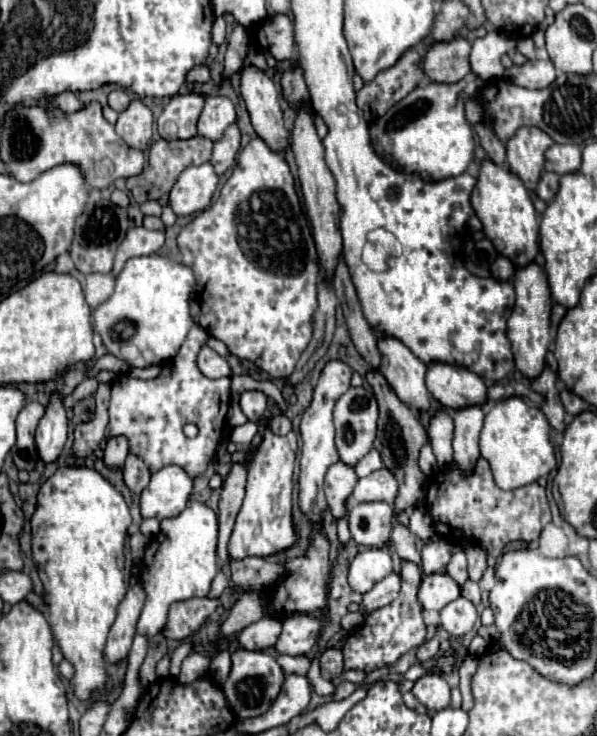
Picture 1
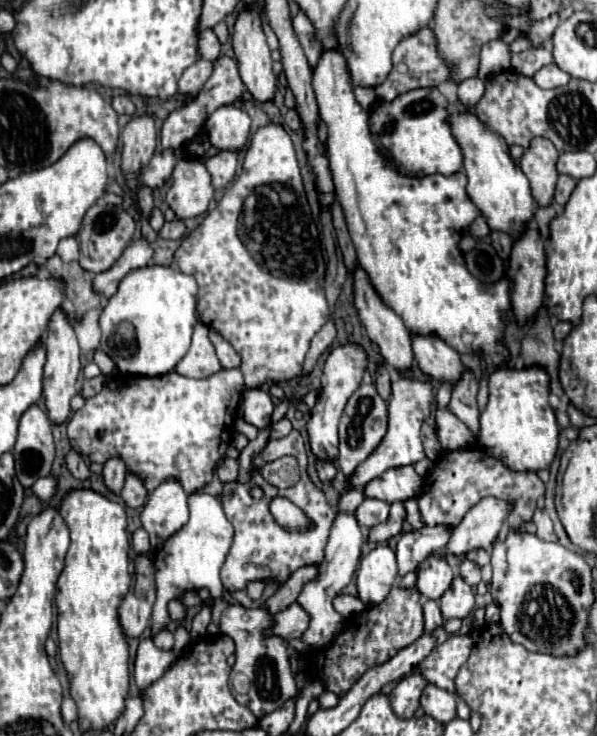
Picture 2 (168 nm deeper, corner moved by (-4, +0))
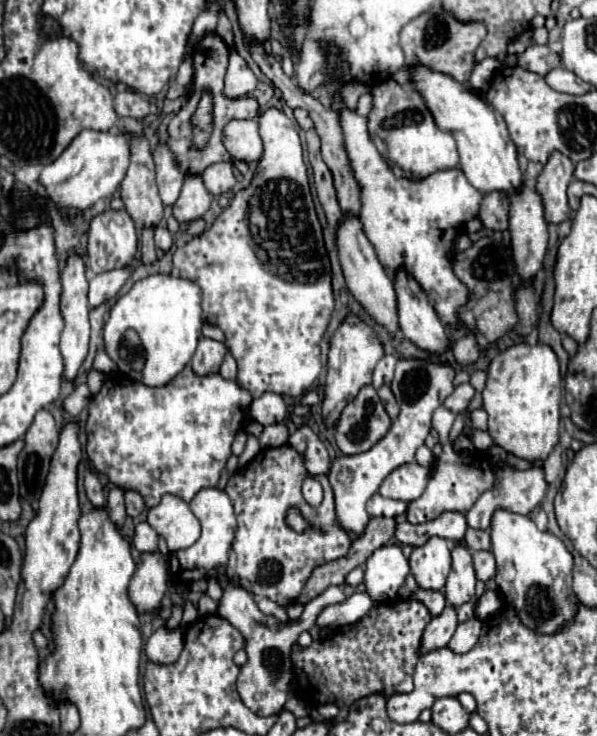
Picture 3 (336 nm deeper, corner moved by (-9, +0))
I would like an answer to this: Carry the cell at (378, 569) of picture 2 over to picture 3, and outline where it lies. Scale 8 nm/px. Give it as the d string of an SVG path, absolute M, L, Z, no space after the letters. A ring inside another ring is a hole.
M387 543L365 563L365 589L375 603L397 599L397 591L409 575L409 563L399 545Z

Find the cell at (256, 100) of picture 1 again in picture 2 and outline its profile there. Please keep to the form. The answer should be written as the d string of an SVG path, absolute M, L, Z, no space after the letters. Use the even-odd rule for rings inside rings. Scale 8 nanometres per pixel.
M244 7L238 11L238 17L234 23L234 33L232 33L232 45L234 45L234 53L238 59L238 67L240 67L240 77L242 77L244 85L248 87L248 91L252 93L252 97L258 101L272 101L274 89L276 89L276 77L272 73L270 49L266 43L258 7Z

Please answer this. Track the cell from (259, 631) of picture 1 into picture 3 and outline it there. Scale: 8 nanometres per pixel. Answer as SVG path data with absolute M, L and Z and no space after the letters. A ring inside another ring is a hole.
M355 593L353 597L345 599L337 605L327 605L315 619L317 627L343 627L349 623L355 623L361 619L369 609L373 607L373 601L367 597L367 593Z

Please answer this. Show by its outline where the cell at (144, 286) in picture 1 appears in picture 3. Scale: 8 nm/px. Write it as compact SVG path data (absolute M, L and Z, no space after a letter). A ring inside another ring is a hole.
M155 273L133 283L133 287L125 295L121 295L113 305L109 319L105 323L105 351L117 363L117 369L121 373L149 387L159 387L159 385L167 385L167 381L171 381L191 361L191 355L201 337L201 327L203 327L203 319L201 319L199 285L189 279ZM125 333L137 333L139 339L123 339Z

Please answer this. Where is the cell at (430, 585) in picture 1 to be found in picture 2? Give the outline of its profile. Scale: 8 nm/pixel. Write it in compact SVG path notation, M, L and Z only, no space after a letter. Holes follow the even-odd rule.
M430 555L416 569L416 587L426 599L440 599L450 587L454 573L442 555Z

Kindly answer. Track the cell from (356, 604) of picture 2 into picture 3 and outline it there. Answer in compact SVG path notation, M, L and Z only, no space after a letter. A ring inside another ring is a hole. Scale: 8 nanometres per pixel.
M231 583L227 585L227 589L223 591L223 599L219 603L217 613L223 619L227 619L233 627L237 627L241 631L243 639L245 639L247 663L241 665L241 671L239 671L239 677L237 677L237 691L239 691L241 701L253 713L257 713L261 717L269 717L269 715L275 715L275 713L279 713L283 709L283 705L287 703L287 699L293 695L293 689L295 689L295 675L293 675L293 665L291 665L291 649L293 649L297 637L303 631L309 631L313 627L315 617L319 615L319 611L323 607L333 605L333 603L343 603L343 601L345 601L343 589L333 585L333 587L325 589L319 597L309 601L305 605L303 615L297 621L281 623L273 615L261 613L257 603L249 595L249 591L241 589L241 587L233 587Z

